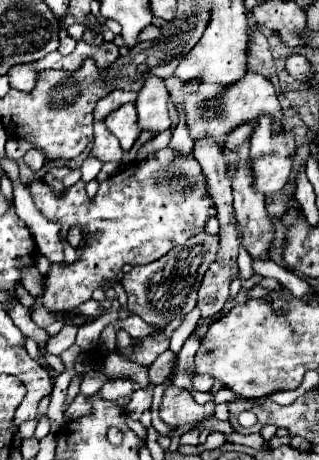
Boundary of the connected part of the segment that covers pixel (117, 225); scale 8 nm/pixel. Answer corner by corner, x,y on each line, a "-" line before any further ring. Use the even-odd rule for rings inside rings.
170,148
150,154
144,162
126,164
114,176
100,182
98,194
92,200
84,190
84,180
70,186
64,196
56,196
50,184
34,178
28,184
28,192
46,220
60,226
78,224
84,236
78,260
72,264
50,264
48,274
42,278
44,292
34,298
34,306
30,308
44,306
60,316
78,314
78,308
92,298
92,292
102,280
114,278
124,264
142,266
162,258
174,246
182,246
190,236
202,232
208,216
216,214
194,156
180,158
-
196,178
202,184
192,192
190,186

